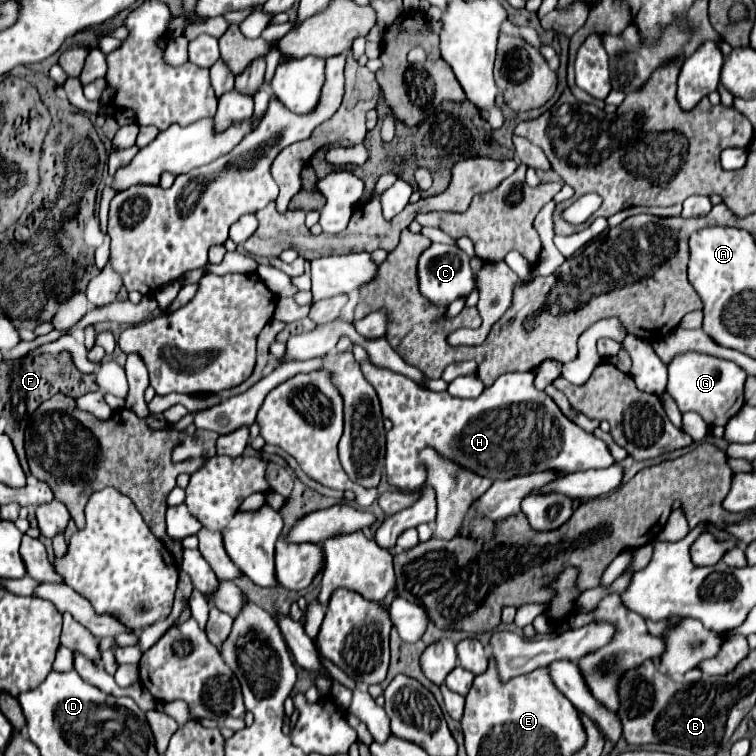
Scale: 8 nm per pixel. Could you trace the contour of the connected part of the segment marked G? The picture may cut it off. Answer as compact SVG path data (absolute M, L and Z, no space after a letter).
M687 352L671 360L667 392L675 398L681 412L697 412L709 426L725 426L727 420L745 404L741 396L745 378L747 374L743 368L731 360Z

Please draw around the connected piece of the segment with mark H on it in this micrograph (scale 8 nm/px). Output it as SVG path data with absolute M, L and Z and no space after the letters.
M371 362L363 364L361 370L365 378L369 380L369 384L379 394L383 416L393 422L393 428L387 432L385 468L387 468L387 482L399 490L413 492L427 484L427 468L419 464L419 452L423 448L435 448L439 456L447 456L447 460L455 460L455 464L459 464L461 468L467 468L475 472L477 476L483 476L489 480L509 480L515 476L527 476L527 474L545 472L545 470L571 474L571 472L589 470L589 468L609 468L615 462L603 440L595 438L593 434L585 432L575 422L571 422L559 410L559 406L553 402L551 396L547 396L541 390L535 390L533 372L503 374L495 380L493 386L485 388L479 398L463 400L463 398L453 398L447 392L423 390L419 384L415 384L407 376L379 368Z

